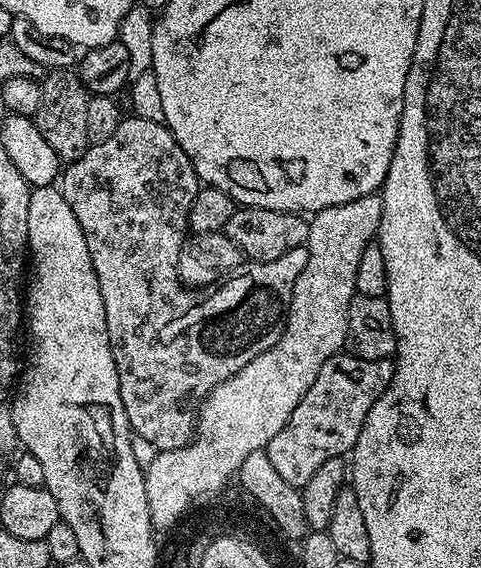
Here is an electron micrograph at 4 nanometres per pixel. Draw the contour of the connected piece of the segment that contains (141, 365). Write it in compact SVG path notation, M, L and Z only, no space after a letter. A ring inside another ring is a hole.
M137 117L123 118L122 122L116 125L116 133L112 133L112 137L108 137L108 141L90 144L84 157L69 164L60 175L62 196L64 201L68 201L68 205L72 205L72 213L76 213L76 221L80 221L80 229L84 229L84 241L88 241L92 269L96 269L96 281L100 285L100 297L104 297L104 317L108 321L108 341L112 349L112 357L116 361L116 373L120 381L120 401L124 401L124 413L130 422L131 432L144 437L149 444L155 446L157 452L180 449L184 444L190 442L196 434L196 412L200 401L206 398L206 394L228 377L240 373L240 369L244 369L244 365L248 365L248 361L260 357L260 353L272 349L272 345L276 345L276 341L280 341L282 330L286 328L286 315L290 311L292 289L296 285L296 277L300 277L300 273L304 273L304 265L308 265L306 248L297 247L288 249L288 253L284 253L284 257L276 257L276 261L243 262L238 270L231 271L225 279L217 285L211 286L205 293L184 285L178 278L178 262L182 246L188 238L190 210L199 186L200 180L188 153L184 153L184 149L180 149L180 145L166 128L165 122L144 121Z

